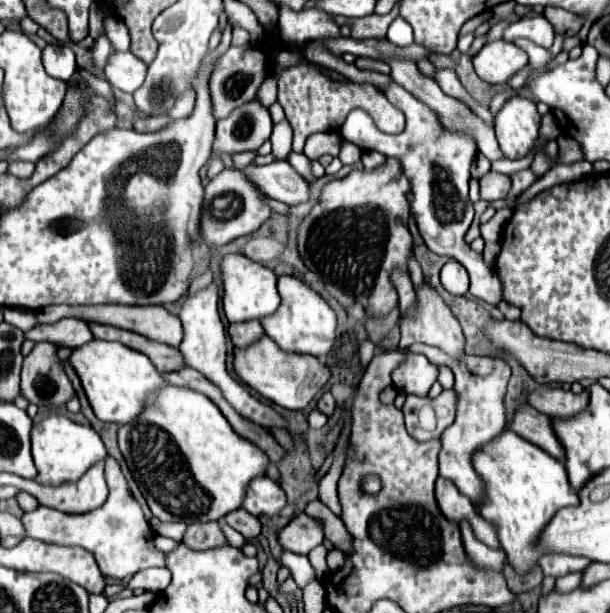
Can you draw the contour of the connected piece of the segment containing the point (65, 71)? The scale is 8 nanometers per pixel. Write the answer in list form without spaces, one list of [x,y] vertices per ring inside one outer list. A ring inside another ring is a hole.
[[[46,45],[42,49],[42,63],[48,75],[62,81],[68,81],[72,73],[78,69],[74,53],[66,45]]]

